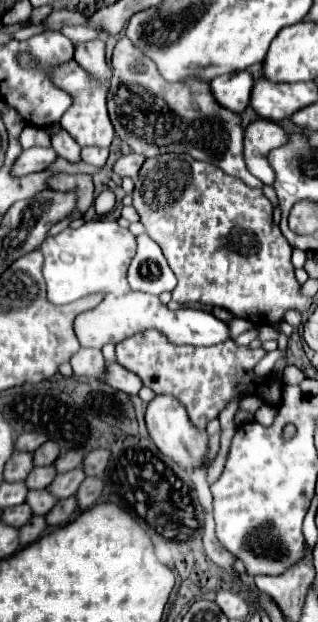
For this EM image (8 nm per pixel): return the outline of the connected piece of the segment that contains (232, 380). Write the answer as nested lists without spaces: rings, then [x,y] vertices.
[[[158,330],[140,332],[116,344],[116,360],[120,366],[140,376],[144,386],[152,388],[156,394],[176,396],[186,406],[190,420],[202,428],[206,428],[208,420],[220,414],[230,398],[240,394],[260,394],[266,402],[278,406],[278,402],[282,400],[282,384],[272,376],[258,378],[254,374],[254,366],[264,354],[266,352],[262,348],[250,350],[248,346],[236,346],[232,340],[224,342],[222,346],[210,348],[188,344],[176,346],[168,342],[168,338]]]

